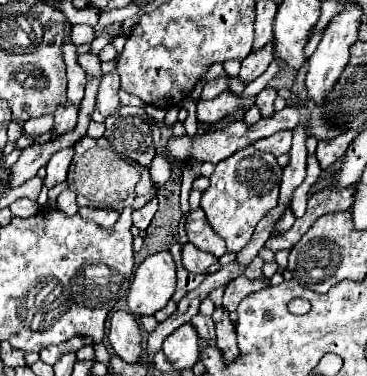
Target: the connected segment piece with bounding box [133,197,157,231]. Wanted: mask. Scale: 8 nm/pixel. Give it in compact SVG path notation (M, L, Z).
M153 197L145 207L141 207L141 209L137 209L137 211L133 211L133 225L135 225L137 229L145 231L145 229L149 227L149 223L151 223L151 219L153 219L155 211L157 211L157 199Z

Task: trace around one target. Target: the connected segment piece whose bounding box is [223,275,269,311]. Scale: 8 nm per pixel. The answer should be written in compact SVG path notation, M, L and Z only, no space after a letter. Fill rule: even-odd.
M245 275L233 279L227 287L225 287L225 295L223 295L223 307L229 309L229 311L235 311L237 309L237 303L241 303L241 299L249 293L255 293L255 291L261 291L269 287L269 279L259 279L259 281L251 281L247 279Z

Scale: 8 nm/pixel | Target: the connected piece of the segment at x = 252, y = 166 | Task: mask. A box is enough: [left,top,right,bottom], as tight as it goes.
[201,147,281,253]

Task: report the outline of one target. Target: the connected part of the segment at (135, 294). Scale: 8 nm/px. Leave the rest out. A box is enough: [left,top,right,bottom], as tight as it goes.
[127,251,175,315]

